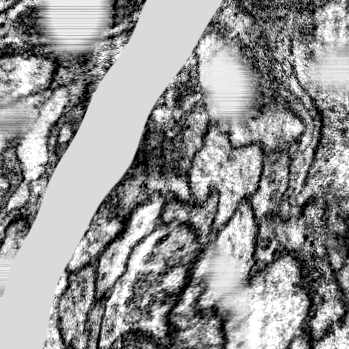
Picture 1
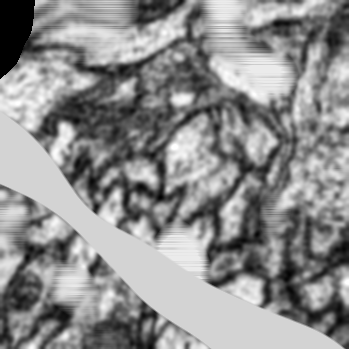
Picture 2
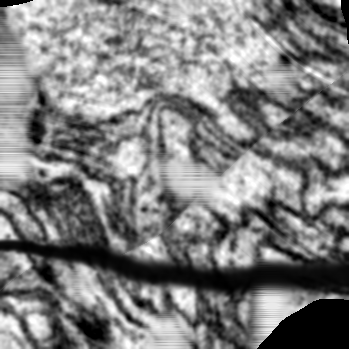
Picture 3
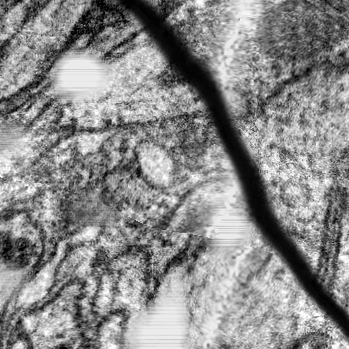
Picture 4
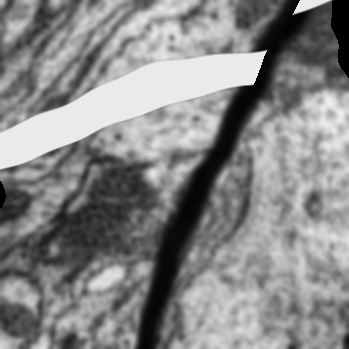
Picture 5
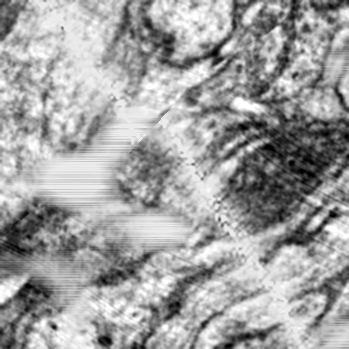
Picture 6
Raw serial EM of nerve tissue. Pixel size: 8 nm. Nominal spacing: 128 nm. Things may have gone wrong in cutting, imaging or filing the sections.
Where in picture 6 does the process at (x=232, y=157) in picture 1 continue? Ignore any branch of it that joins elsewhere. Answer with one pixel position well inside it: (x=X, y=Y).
(x=197, y=16)

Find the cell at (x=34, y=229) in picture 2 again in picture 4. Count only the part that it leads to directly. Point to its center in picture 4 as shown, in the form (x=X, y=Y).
(x=51, y=332)

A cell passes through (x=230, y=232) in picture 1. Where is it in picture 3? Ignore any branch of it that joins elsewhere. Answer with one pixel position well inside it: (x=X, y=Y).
(x=318, y=194)

